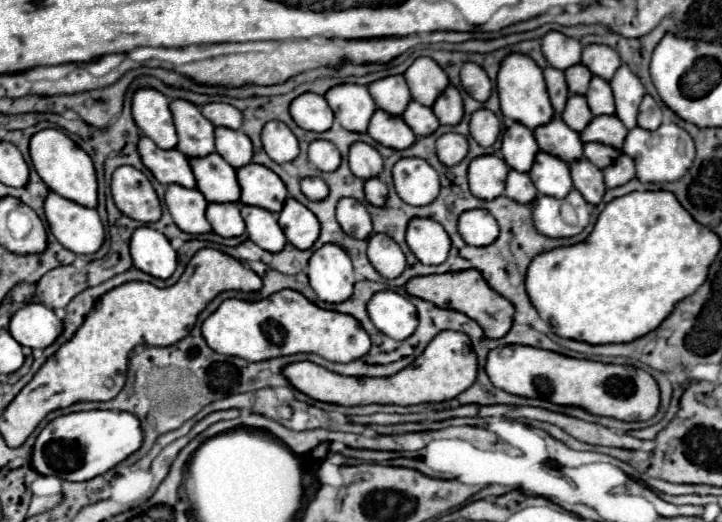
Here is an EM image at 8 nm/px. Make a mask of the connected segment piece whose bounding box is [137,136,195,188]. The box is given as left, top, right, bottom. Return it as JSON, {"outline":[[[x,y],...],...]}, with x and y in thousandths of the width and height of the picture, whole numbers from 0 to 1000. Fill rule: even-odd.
{"outline":[[[195,261],[190,280],[193,280],[193,299],[195,299],[198,314],[209,326],[209,333],[223,352],[229,352],[229,356],[251,352],[256,360],[270,360],[270,341],[267,341],[262,307],[256,303],[253,291],[248,291],[245,284],[223,287],[204,261]]]}

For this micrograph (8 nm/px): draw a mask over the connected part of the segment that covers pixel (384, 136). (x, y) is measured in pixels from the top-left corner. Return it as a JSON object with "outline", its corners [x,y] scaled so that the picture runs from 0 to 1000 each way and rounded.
{"outline":[[[522,207],[522,215],[517,218],[517,230],[511,234],[511,249],[508,253],[525,276],[533,276],[533,280],[550,284],[550,287],[566,284],[566,276],[572,276],[572,268],[578,268],[578,261],[558,234],[555,222],[536,218],[528,207]]]}

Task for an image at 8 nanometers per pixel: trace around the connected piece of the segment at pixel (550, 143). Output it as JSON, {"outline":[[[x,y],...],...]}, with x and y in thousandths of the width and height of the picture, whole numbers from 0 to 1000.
{"outline":[[[766,222],[763,234],[744,241],[741,268],[752,291],[774,299],[783,310],[802,307],[807,299],[807,272],[796,249],[791,249],[777,222]]]}

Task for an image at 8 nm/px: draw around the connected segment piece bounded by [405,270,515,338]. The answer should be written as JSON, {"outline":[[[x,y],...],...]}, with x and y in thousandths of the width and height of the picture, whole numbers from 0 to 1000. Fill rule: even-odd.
{"outline":[[[661,517],[575,529],[561,544],[561,552],[569,567],[594,575],[594,579],[605,582],[608,590],[627,590],[627,594],[644,598],[650,609],[661,613],[661,621],[669,628],[675,648],[694,648],[708,632],[708,617],[711,617],[711,602],[713,602],[711,582],[702,571],[697,571],[691,559],[677,552],[677,544],[669,536],[669,529]]]}

